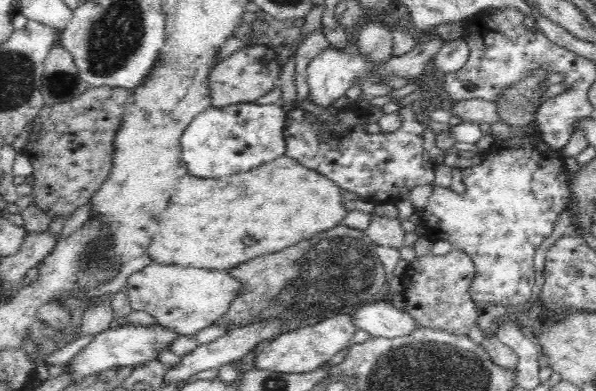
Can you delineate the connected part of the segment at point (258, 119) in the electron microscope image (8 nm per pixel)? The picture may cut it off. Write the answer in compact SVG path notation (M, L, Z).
M237 103L215 107L198 114L186 127L180 138L183 164L187 173L197 178L223 178L254 170L286 154L284 130L285 111L277 103Z

